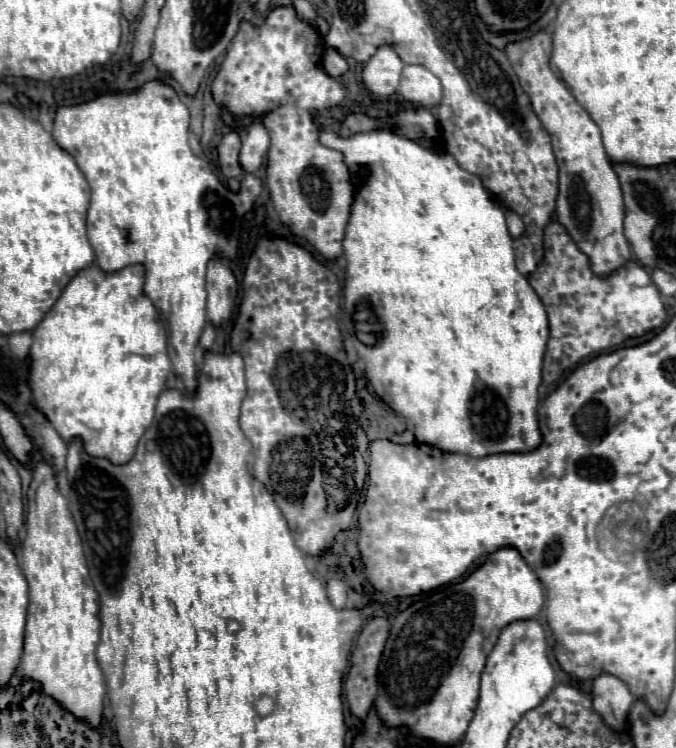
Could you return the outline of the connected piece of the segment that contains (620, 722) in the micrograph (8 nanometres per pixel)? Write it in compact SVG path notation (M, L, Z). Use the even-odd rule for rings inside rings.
M600 673L592 679L592 693L594 709L604 717L606 725L616 731L624 729L628 711L634 703L634 695L630 693L628 685L610 673Z

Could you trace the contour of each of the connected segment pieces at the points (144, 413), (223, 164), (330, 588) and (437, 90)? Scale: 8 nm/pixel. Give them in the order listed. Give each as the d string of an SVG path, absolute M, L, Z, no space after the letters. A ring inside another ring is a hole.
M92 265L92 267L86 267L86 269L78 271L74 275L74 279L70 281L70 285L66 285L66 289L62 291L62 297L50 309L50 313L34 329L34 343L32 343L32 349L30 349L30 357L32 357L30 385L32 385L32 393L34 393L34 405L48 417L50 425L58 431L58 435L62 439L70 441L72 437L80 437L84 441L84 449L90 455L106 457L116 465L128 463L130 457L134 455L136 443L140 441L140 437L144 435L144 431L150 427L150 423L154 419L154 409L156 409L158 395L164 391L166 377L170 373L170 361L168 361L168 349L166 349L166 333L164 333L164 327L162 327L160 319L154 313L152 301L144 295L142 287L144 287L144 267L142 265L128 265L128 267L124 267L120 271L114 271L114 273L102 271L98 265Z
M228 133L222 137L218 145L218 165L224 177L240 177L242 169L238 163L240 153L240 137L238 133Z
M330 579L326 583L326 591L328 591L328 599L336 609L346 607L346 583L340 579Z
M404 65L400 79L400 95L422 107L434 107L442 99L442 85L424 65Z

